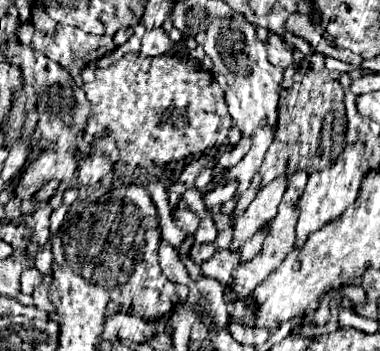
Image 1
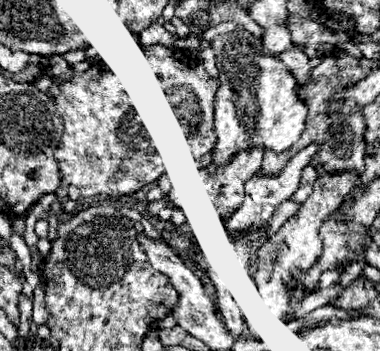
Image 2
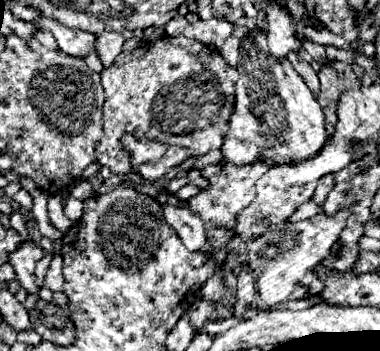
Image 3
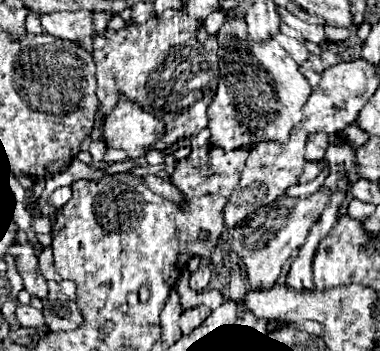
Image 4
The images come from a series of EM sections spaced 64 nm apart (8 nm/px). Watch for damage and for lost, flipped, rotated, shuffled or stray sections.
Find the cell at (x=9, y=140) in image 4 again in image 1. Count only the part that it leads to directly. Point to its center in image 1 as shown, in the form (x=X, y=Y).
(x=64, y=112)

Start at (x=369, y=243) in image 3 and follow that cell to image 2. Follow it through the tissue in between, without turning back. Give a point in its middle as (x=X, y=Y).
(x=373, y=254)

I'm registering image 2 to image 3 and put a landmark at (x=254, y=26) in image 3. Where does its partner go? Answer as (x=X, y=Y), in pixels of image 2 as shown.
(x=241, y=31)

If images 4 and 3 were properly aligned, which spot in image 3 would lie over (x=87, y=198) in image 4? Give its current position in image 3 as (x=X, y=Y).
(x=98, y=218)

